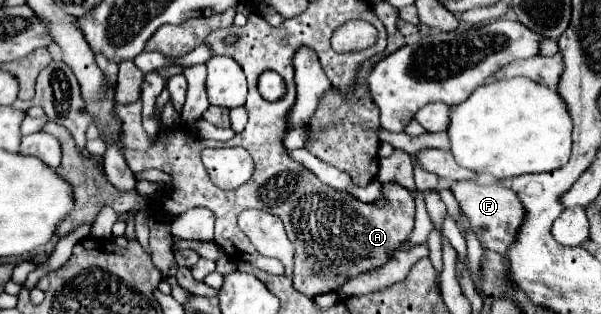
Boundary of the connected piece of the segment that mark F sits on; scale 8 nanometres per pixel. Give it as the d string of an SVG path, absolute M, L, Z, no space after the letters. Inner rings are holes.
M456 181L450 185L460 209L470 221L470 229L482 239L482 247L504 253L508 251L508 243L512 243L512 235L516 235L516 227L520 227L520 199L516 199L512 189L500 185L478 185L476 181Z

